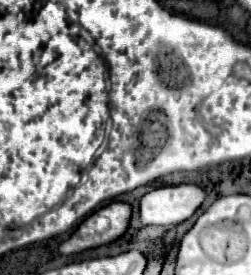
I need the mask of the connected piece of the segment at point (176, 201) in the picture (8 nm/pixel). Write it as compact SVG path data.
M192 184L180 186L162 186L146 192L140 198L140 222L148 224L166 224L176 226L188 220L196 208L202 204L204 192Z

